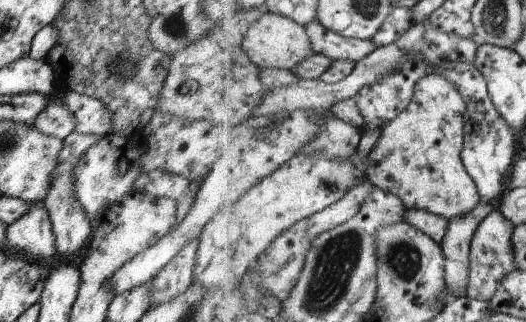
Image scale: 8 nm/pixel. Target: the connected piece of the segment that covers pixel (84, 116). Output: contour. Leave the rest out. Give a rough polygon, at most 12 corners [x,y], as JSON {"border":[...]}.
{"border":[[64,91],[60,102],[73,113],[73,131],[109,133],[112,115],[98,100]]}

